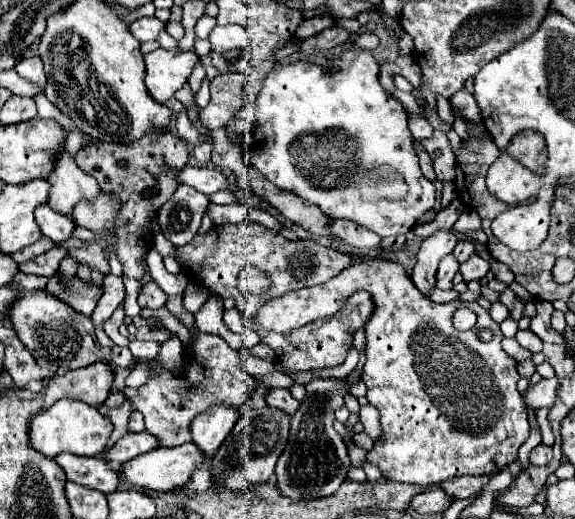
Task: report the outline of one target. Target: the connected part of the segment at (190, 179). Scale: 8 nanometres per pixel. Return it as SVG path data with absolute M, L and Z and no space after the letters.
M189 165L187 169L181 169L179 183L187 183L205 195L213 195L229 187L227 177L221 171L207 169L207 167L189 167Z

